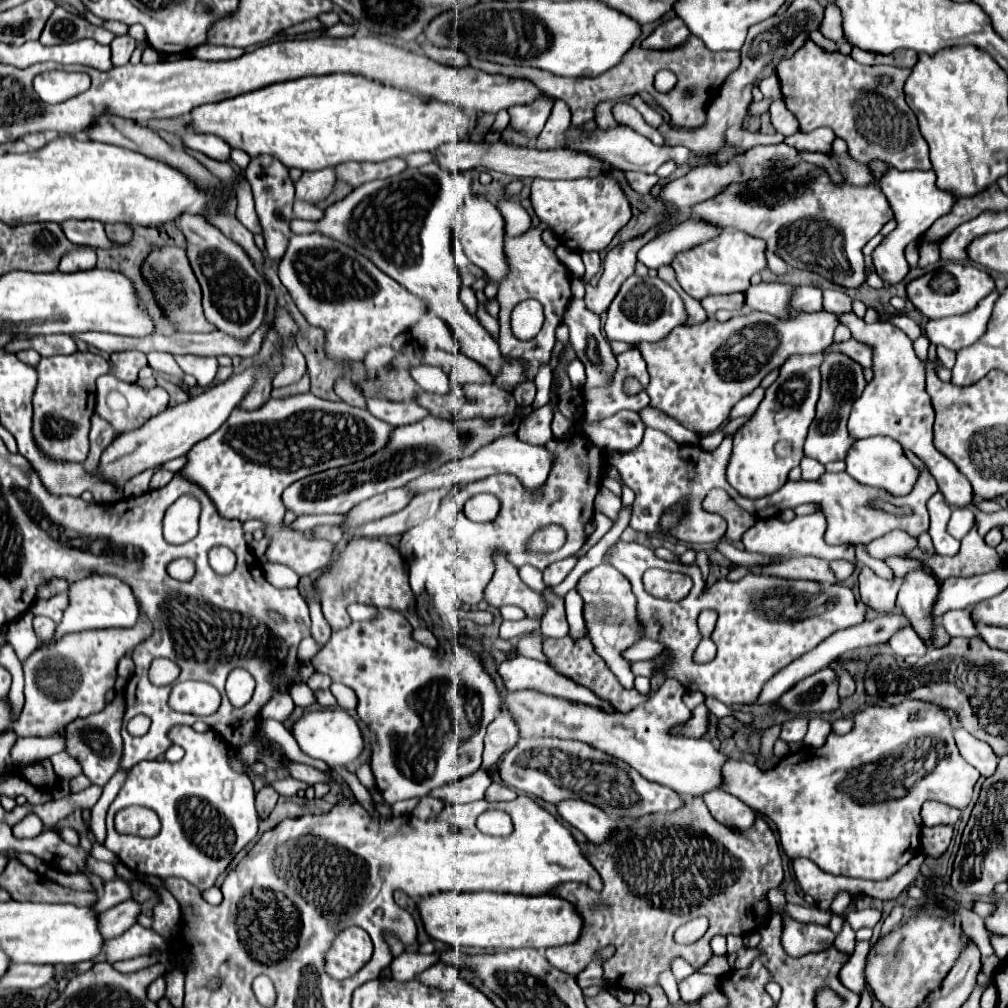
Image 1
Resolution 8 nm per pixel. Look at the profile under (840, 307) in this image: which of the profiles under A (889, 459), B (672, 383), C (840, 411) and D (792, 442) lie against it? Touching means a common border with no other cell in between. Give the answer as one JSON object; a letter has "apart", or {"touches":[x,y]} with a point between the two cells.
{"A":"apart","B":{"touches":[831,311]},"C":"apart","D":"apart"}

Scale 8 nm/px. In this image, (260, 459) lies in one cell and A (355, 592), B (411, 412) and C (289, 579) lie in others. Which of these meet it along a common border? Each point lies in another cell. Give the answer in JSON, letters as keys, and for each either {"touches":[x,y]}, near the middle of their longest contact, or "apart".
{"A":{"touches":[334,559]},"B":{"touches":[380,419]},"C":{"touches":[286,565]}}

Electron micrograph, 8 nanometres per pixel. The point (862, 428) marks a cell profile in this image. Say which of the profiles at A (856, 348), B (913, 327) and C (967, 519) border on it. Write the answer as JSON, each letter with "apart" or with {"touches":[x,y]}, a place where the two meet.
{"A":{"touches":[868,346]},"B":{"touches":[899,329]},"C":{"touches":[960,507]}}

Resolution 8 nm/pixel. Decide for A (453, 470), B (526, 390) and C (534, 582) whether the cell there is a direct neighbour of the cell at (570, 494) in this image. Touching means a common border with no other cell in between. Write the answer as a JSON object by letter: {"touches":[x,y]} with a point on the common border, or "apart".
{"A":{"touches":[515,476]},"B":"apart","C":{"touches":[531,565]}}

